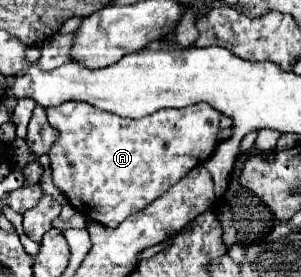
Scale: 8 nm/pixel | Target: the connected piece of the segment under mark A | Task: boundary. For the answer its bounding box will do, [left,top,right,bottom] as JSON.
[47,101,221,227]

